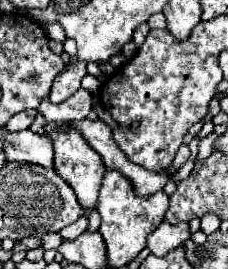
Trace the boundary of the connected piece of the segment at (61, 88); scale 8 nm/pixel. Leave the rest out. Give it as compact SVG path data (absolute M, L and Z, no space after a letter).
M72 62L66 66L66 70L54 80L50 100L52 104L60 104L62 100L68 100L78 88L80 80L86 76L86 62Z

